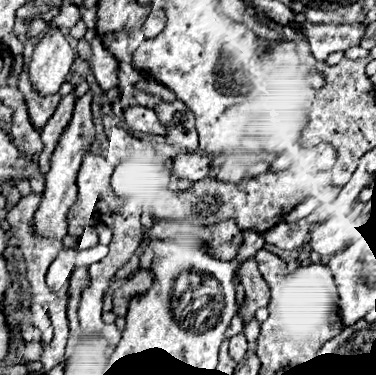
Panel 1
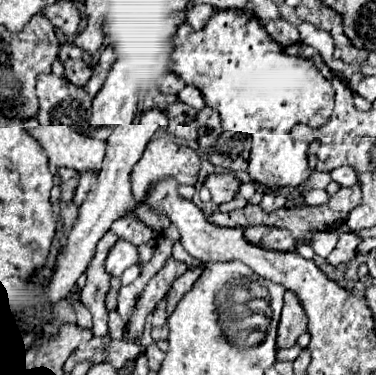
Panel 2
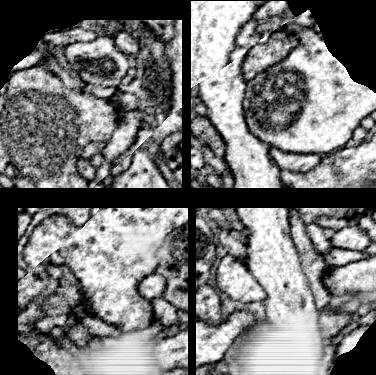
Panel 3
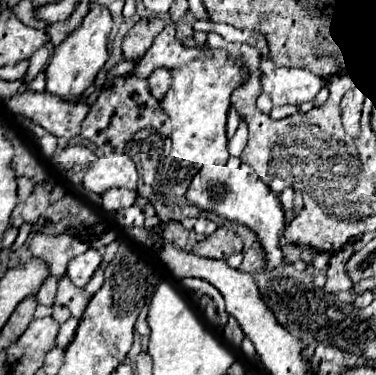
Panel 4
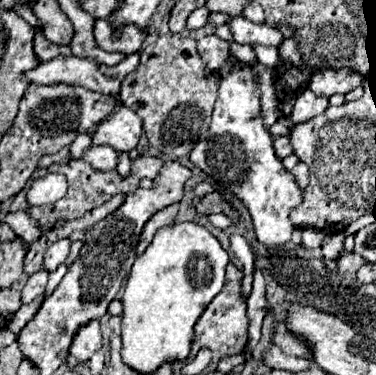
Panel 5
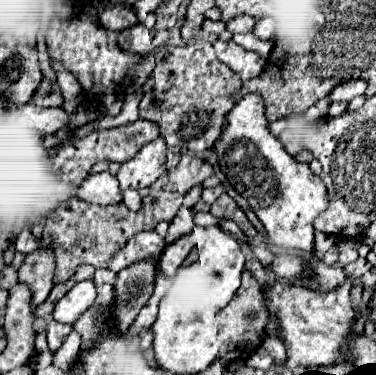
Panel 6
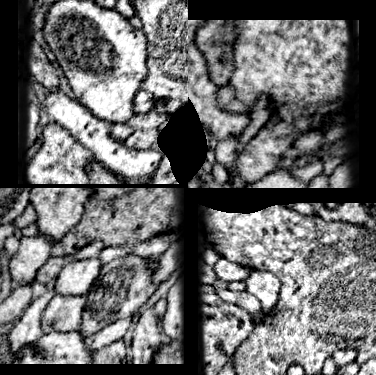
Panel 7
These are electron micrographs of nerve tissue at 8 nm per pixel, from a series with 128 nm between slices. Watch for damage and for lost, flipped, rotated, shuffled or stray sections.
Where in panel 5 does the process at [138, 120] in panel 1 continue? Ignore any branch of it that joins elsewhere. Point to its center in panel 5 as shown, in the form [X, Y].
[88, 73]

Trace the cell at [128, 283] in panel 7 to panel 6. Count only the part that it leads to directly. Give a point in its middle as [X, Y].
[108, 361]

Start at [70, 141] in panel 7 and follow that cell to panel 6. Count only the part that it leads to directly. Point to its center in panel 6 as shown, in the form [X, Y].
[315, 326]

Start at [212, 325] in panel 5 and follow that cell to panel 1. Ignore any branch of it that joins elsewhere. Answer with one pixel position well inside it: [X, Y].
[258, 293]

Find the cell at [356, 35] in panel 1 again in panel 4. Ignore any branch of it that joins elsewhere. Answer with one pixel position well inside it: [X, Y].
[287, 86]

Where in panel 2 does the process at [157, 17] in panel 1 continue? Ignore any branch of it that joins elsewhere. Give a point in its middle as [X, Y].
[198, 16]

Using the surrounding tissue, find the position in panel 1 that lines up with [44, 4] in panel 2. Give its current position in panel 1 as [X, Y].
[7, 22]

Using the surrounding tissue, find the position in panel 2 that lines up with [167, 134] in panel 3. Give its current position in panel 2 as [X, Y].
[308, 222]

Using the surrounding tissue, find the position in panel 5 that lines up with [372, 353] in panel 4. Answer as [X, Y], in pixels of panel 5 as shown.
[371, 324]

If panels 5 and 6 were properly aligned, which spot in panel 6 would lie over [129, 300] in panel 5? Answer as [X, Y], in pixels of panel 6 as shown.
[151, 342]

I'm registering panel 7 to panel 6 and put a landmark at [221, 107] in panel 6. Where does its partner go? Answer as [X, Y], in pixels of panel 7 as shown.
[228, 352]

